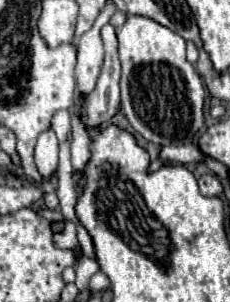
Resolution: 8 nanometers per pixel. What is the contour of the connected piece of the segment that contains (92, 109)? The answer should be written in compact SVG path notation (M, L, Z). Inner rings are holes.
M105 25L101 29L101 39L105 45L105 63L101 69L101 75L97 79L95 91L87 97L87 115L85 125L87 129L97 129L111 121L111 117L121 107L121 95L119 95L119 55L117 55L117 35L113 25Z

